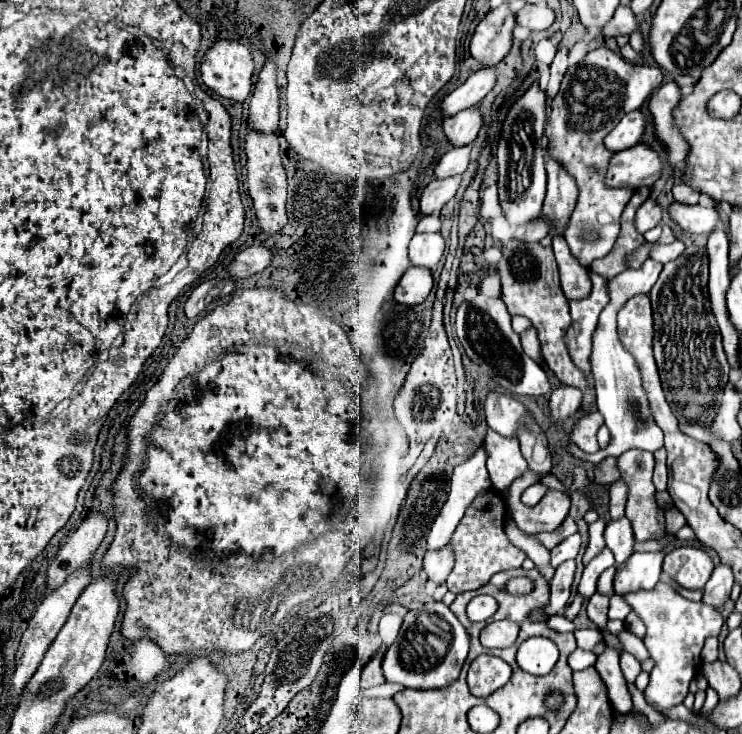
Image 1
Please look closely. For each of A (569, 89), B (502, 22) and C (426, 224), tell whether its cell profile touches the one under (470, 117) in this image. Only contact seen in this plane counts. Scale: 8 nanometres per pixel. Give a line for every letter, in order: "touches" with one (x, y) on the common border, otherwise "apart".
A: apart
B: apart
C: apart

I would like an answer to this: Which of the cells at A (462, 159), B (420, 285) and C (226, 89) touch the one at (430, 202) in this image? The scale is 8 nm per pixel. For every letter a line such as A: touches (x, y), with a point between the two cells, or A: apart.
A: touches (447, 177)
B: apart
C: apart

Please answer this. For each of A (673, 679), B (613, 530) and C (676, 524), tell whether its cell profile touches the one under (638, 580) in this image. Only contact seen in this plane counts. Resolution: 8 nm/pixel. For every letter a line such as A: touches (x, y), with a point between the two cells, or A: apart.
A: touches (643, 589)
B: touches (627, 559)
C: apart

